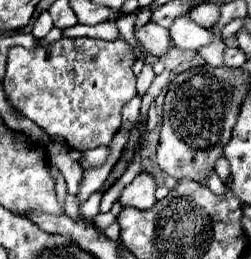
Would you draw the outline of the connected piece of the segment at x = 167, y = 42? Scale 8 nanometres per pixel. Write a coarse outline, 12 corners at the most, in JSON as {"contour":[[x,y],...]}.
{"contour":[[145,24],[135,32],[143,48],[165,58],[171,48],[169,30]]}

